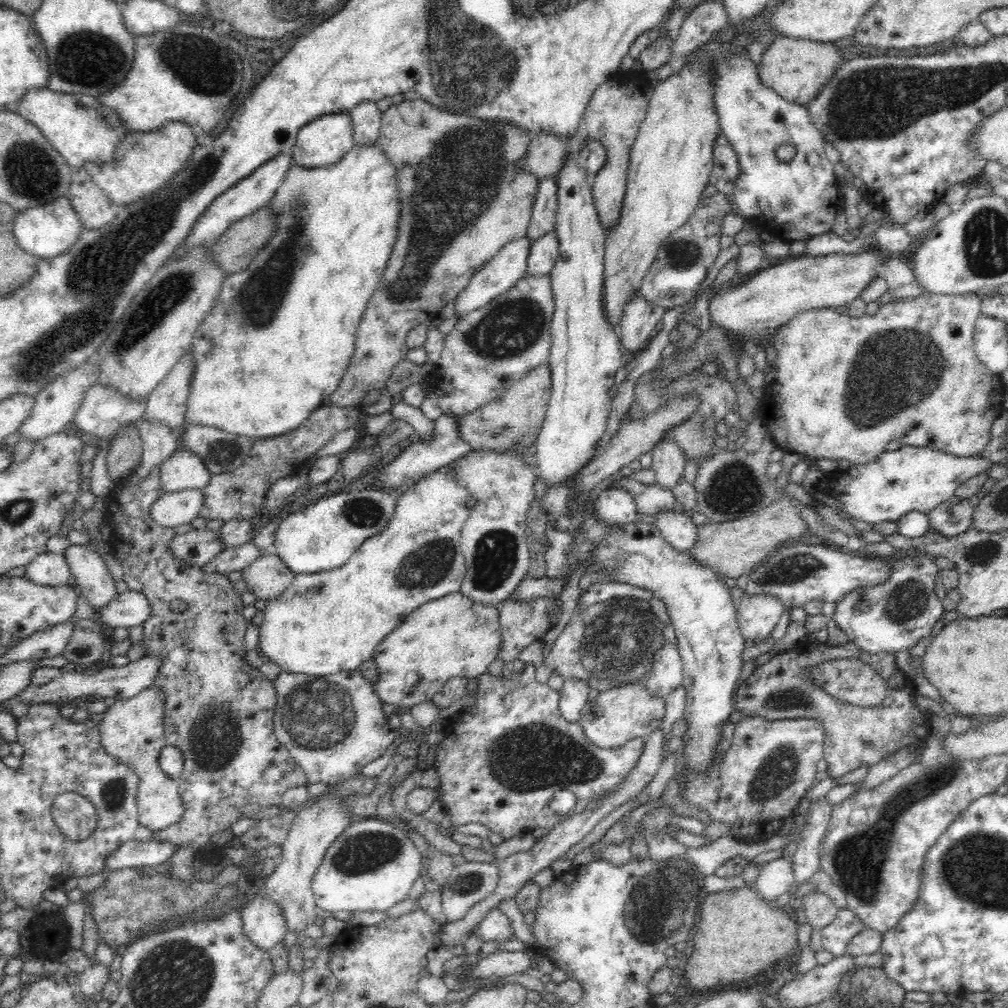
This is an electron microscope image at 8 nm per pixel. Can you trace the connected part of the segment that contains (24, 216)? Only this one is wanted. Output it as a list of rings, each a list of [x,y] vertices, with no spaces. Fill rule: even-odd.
[[[60,197],[42,206],[17,211],[12,231],[21,248],[41,260],[60,256],[70,250],[83,230],[82,220],[71,205],[70,199]]]

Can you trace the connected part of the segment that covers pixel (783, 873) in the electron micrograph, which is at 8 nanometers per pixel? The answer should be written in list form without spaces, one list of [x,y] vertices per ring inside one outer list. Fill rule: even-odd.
[[[785,857],[768,861],[761,869],[752,885],[760,893],[764,901],[774,903],[778,896],[788,893],[793,884],[792,872],[789,862]]]

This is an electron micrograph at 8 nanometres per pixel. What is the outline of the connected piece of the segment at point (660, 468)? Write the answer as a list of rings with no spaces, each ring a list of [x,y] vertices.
[[[666,440],[666,442],[660,442],[650,455],[653,458],[651,469],[655,473],[657,486],[663,490],[673,491],[674,486],[683,479],[687,464],[680,446]]]

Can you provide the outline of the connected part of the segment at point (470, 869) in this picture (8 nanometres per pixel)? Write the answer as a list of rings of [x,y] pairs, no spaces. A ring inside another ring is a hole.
[[[466,861],[455,866],[441,886],[441,904],[447,923],[461,920],[470,907],[490,896],[499,881],[499,865],[493,861]]]

